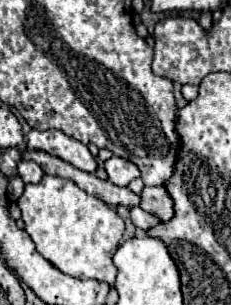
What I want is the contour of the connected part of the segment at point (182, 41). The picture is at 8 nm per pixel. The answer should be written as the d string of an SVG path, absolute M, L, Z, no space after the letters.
M170 16L156 24L154 30L154 62L152 70L158 76L166 76L178 84L200 84L202 82L202 28L198 22Z

